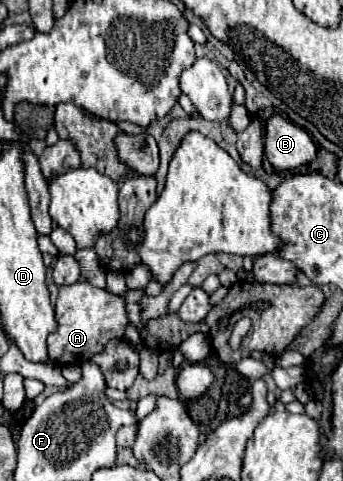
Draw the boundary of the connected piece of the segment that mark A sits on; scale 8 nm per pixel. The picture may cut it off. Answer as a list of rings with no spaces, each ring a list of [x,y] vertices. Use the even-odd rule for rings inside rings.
[[[85,280],[59,288],[59,296],[55,302],[55,318],[59,326],[49,336],[47,346],[49,358],[59,366],[87,362],[91,356],[103,350],[105,342],[113,338],[123,338],[125,326],[129,322],[123,296],[115,296],[103,288],[95,288]]]

